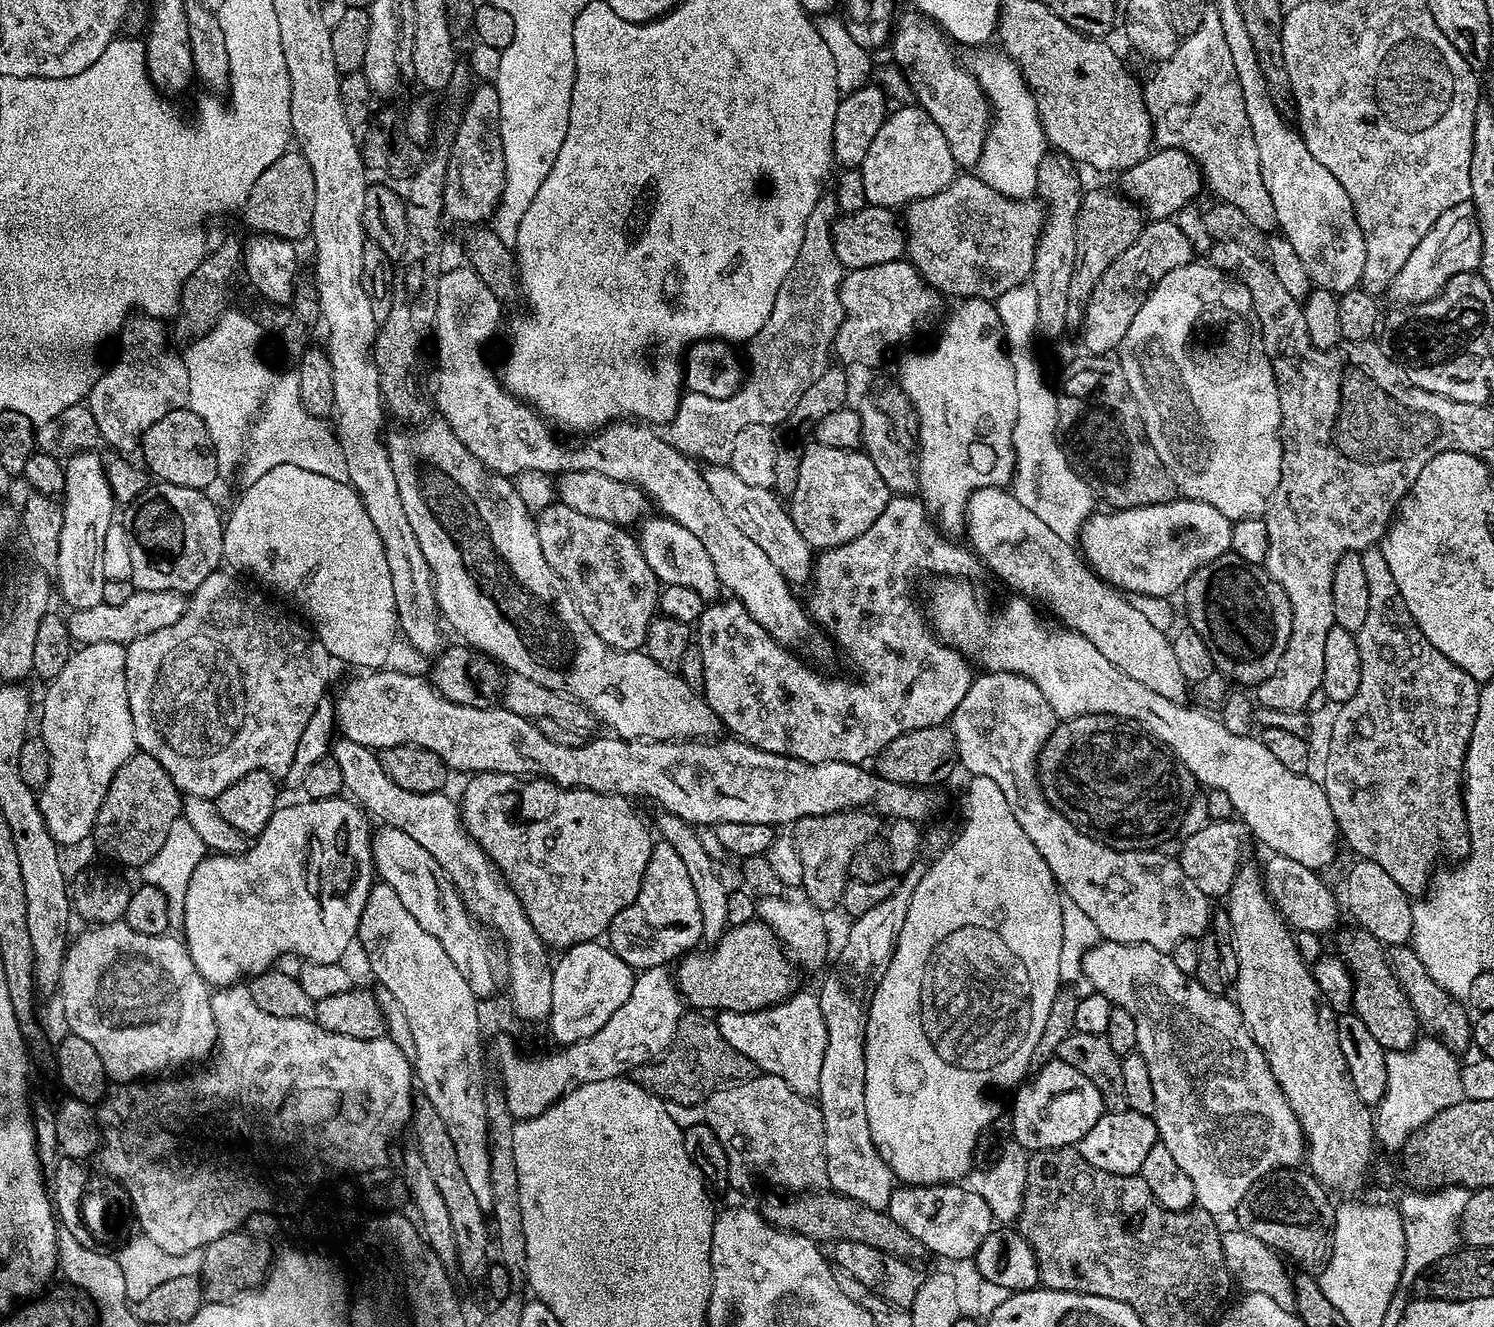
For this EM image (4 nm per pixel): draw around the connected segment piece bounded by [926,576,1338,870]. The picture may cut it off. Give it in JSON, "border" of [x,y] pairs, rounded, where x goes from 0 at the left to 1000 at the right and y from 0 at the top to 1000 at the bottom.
{"border":[[[631,434],[623,438],[624,444],[621,446],[621,458],[620,455],[620,464],[622,468],[622,472],[627,477],[627,482],[631,485],[639,488],[643,494],[647,496],[651,501],[657,500],[657,504],[663,506],[678,506],[684,511],[687,511],[695,517],[695,520],[697,520],[697,526],[700,526],[700,529],[703,529],[703,532],[705,535],[705,538],[710,543],[718,543],[720,540],[729,540],[730,538],[738,538],[738,540],[748,540],[751,543],[754,543],[758,546],[762,547],[768,554],[776,558],[782,567],[785,567],[788,573],[791,574],[791,577],[794,577],[794,580],[797,580],[797,583],[801,588],[801,592],[805,592],[807,595],[812,594],[813,595],[819,595],[823,601],[823,604],[826,604],[826,613],[829,616],[831,621],[835,625],[839,631],[841,630],[849,640],[849,643],[860,645],[861,647],[866,647],[866,650],[871,650],[871,653],[879,656],[886,656],[886,653],[891,650],[894,645],[894,633],[896,636],[896,625],[894,617],[890,610],[890,604],[886,598],[886,590],[878,588],[878,584],[872,582],[867,582],[866,580],[861,580],[861,577],[858,577],[858,574],[855,574],[855,571],[853,571],[853,568],[850,568],[850,565],[847,565],[847,562],[840,554],[829,555],[829,553],[823,553],[823,550],[821,550],[821,547],[811,536],[796,532],[795,530],[789,531],[788,529],[783,529],[783,526],[778,526],[778,523],[772,523],[772,520],[767,520],[767,517],[764,517],[764,514],[759,514],[759,511],[756,511],[754,508],[751,508],[743,499],[740,499],[740,496],[738,496],[738,493],[735,493],[735,490],[732,490],[732,484],[728,482],[724,478],[716,475],[714,472],[703,473],[703,471],[699,470],[699,467],[690,458],[689,453],[685,451],[677,451],[680,452],[675,452],[667,462],[664,462],[660,456],[656,453],[656,449],[653,447],[653,439],[649,439],[645,436],[639,434]]]}

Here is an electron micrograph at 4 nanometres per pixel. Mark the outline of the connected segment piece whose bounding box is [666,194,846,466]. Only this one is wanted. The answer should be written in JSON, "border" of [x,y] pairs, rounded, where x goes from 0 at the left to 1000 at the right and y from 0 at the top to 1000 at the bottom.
{"border":[[[550,146],[548,149],[548,152],[545,155],[545,158],[542,161],[542,164],[539,167],[539,173],[537,179],[537,188],[534,188],[534,194],[531,197],[531,200],[529,200],[529,206],[526,206],[526,213],[523,213],[523,216],[521,219],[521,225],[518,225],[518,234],[515,234],[515,240],[513,240],[513,244],[510,246],[510,249],[507,249],[507,252],[505,252],[503,256],[500,257],[499,262],[501,262],[501,271],[502,280],[500,281],[499,286],[495,290],[494,295],[489,297],[489,300],[473,300],[473,297],[465,297],[462,295],[459,295],[455,299],[455,305],[451,312],[451,315],[446,320],[446,331],[447,334],[450,335],[457,344],[463,345],[464,347],[469,348],[472,350],[476,351],[477,350],[487,350],[491,342],[491,333],[494,331],[494,327],[497,327],[497,324],[499,324],[499,321],[505,321],[505,320],[513,320],[515,321],[520,321],[525,316],[529,314],[533,310],[534,303],[537,301],[537,297],[539,297],[539,294],[542,294],[542,291],[548,285],[550,285],[550,282],[556,277],[556,271],[554,271],[554,265],[556,268],[556,263],[560,258],[560,250],[564,246],[565,242],[565,231],[564,231],[564,225],[562,224],[562,214],[565,212],[566,203],[561,197],[561,191],[558,191],[558,182],[557,182],[557,170],[561,165],[561,157],[560,155],[560,148],[557,146]]]}

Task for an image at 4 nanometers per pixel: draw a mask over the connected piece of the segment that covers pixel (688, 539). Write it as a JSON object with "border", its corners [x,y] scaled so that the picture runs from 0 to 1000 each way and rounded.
{"border":[[[442,387],[438,389],[428,396],[427,406],[430,417],[432,424],[435,424],[435,430],[438,430],[439,436],[444,442],[459,442],[473,454],[479,453],[483,448],[483,441],[478,430],[478,424],[475,424],[475,417],[473,417],[473,411],[470,411],[470,408],[467,408],[467,405],[465,405],[459,396],[454,396],[454,393]]]}

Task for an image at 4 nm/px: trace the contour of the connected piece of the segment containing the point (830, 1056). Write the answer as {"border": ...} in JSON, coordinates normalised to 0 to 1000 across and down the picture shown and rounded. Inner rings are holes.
{"border":[[[600,674],[592,681],[585,683],[585,686],[580,686],[580,689],[572,691],[568,698],[568,706],[564,717],[556,724],[557,730],[548,745],[550,767],[553,770],[553,797],[550,797],[550,812],[548,824],[548,834],[550,839],[552,854],[553,855],[553,885],[554,895],[564,900],[566,903],[572,903],[572,906],[577,906],[577,909],[594,911],[596,900],[598,894],[597,882],[585,864],[585,858],[582,858],[582,846],[580,846],[580,794],[578,794],[578,780],[581,769],[581,759],[584,754],[588,740],[594,730],[597,716],[600,714],[600,705],[602,703],[602,694],[606,683],[604,674]]]}

